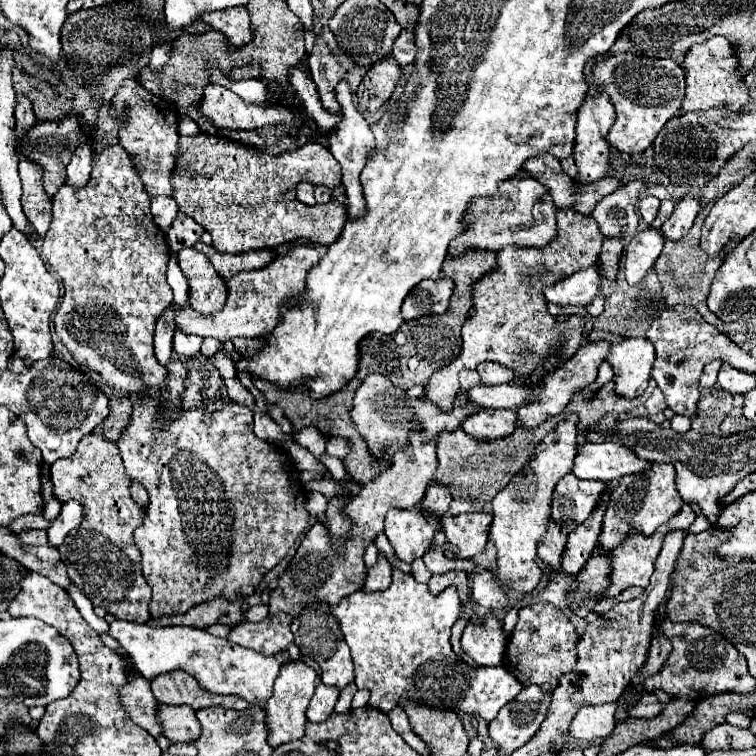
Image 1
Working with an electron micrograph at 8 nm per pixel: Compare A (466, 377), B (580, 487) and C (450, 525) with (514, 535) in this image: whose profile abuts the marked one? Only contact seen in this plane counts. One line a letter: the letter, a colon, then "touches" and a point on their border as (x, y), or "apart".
A: apart
B: touches (552, 493)
C: touches (490, 526)

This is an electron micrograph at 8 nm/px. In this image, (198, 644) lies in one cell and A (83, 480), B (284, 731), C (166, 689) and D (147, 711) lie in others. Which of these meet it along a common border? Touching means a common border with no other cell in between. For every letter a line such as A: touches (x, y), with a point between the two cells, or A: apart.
A: touches (131, 621)
B: touches (273, 684)
C: touches (202, 685)
D: touches (141, 676)

